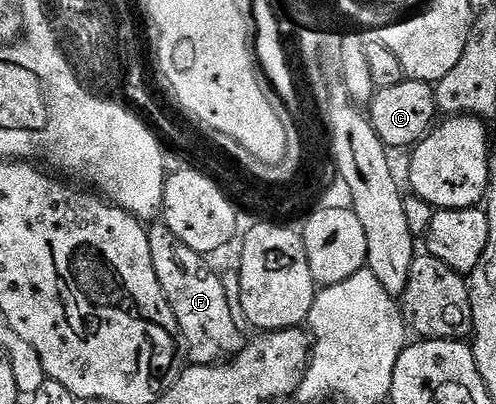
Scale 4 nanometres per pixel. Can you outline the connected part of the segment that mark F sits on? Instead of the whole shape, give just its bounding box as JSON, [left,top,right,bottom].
[148,221,244,366]

